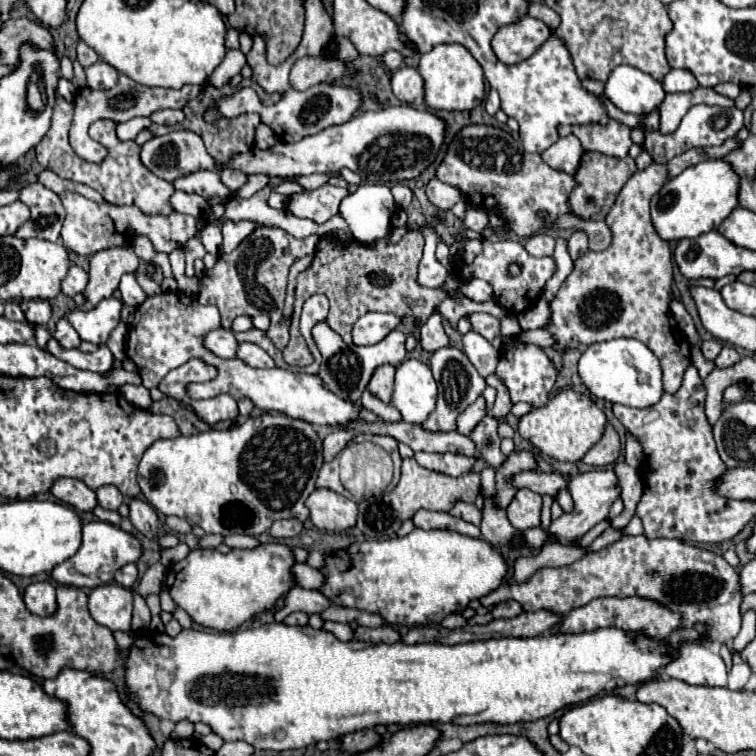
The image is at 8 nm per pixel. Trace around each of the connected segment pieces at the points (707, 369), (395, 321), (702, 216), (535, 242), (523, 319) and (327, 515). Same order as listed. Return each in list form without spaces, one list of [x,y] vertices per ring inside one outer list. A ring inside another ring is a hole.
[[[696,344],[696,346],[692,346],[692,364],[698,368],[698,372],[700,372],[700,378],[706,378],[712,370],[714,370],[714,362],[708,362],[702,354],[700,354],[700,346]]]
[[[368,312],[362,318],[356,320],[354,328],[352,328],[352,336],[354,336],[354,344],[356,346],[368,346],[368,344],[376,344],[382,338],[388,336],[390,330],[394,330],[398,324],[402,322],[402,318],[398,314],[380,314],[380,312]]]
[[[704,160],[696,166],[686,168],[682,174],[668,180],[650,202],[654,230],[666,242],[698,238],[700,234],[716,230],[720,222],[724,222],[736,206],[738,206],[738,176],[730,168],[730,164],[722,160]]]
[[[540,232],[530,236],[524,246],[532,256],[550,256],[554,252],[554,238],[550,234]]]
[[[540,298],[536,300],[528,310],[524,310],[518,320],[520,320],[520,326],[524,330],[534,330],[534,328],[546,328],[550,324],[550,318],[552,318],[552,310],[550,310],[550,302],[546,302],[546,298]]]
[[[314,490],[308,496],[306,506],[310,508],[310,520],[320,530],[344,532],[356,524],[358,504],[336,494],[334,490]]]

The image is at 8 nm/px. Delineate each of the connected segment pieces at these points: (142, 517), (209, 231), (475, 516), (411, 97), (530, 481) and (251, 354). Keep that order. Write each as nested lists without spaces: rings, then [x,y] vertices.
[[[138,498],[130,500],[128,508],[130,508],[130,516],[128,518],[134,524],[134,528],[138,532],[142,532],[144,536],[148,536],[148,538],[156,538],[160,522],[158,522],[158,516],[156,516],[154,508],[148,502],[138,500]]]
[[[206,224],[204,230],[202,230],[202,236],[200,236],[204,248],[208,254],[212,256],[218,256],[220,254],[220,246],[222,246],[222,234],[220,234],[220,226],[216,224]]]
[[[456,502],[454,508],[450,510],[452,516],[458,516],[466,522],[472,522],[476,526],[480,526],[480,520],[482,520],[482,512],[474,506],[474,504],[466,504],[466,502]]]
[[[412,66],[398,68],[392,74],[392,92],[398,100],[420,108],[424,104],[424,80],[420,72]]]
[[[522,472],[518,476],[514,476],[512,484],[518,488],[530,488],[532,492],[538,492],[540,496],[552,496],[554,500],[558,498],[560,490],[568,490],[568,482],[570,478],[564,478],[556,472],[550,474],[542,474],[542,472]]]
[[[240,342],[236,348],[236,358],[254,368],[274,368],[274,360],[256,344]]]

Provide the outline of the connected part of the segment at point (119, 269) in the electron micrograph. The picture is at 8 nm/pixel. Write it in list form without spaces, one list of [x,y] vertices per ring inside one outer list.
[[[130,246],[126,248],[110,248],[100,250],[90,260],[90,280],[84,290],[84,304],[78,310],[92,310],[100,304],[100,300],[110,298],[120,284],[120,278],[128,272],[136,272],[140,258],[134,254]]]

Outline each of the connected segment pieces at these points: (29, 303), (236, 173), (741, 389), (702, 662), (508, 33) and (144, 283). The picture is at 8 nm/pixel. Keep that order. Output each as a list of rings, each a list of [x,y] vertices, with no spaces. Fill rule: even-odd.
[[[24,300],[22,310],[24,310],[24,316],[28,322],[40,324],[40,326],[46,326],[50,320],[50,314],[52,314],[50,304],[46,300]]]
[[[228,168],[220,170],[220,178],[222,178],[222,182],[228,188],[234,188],[234,190],[242,188],[248,182],[248,176],[244,172],[240,172],[240,170],[228,170]]]
[[[740,384],[728,387],[723,394],[723,402],[735,402],[748,398],[748,389]]]
[[[682,644],[680,658],[666,664],[664,672],[670,678],[692,686],[726,686],[728,674],[722,656],[702,644]]]
[[[524,16],[520,22],[504,26],[492,38],[492,50],[500,62],[512,66],[516,62],[528,60],[548,38],[552,30],[530,16]]]
[[[136,274],[136,280],[138,280],[138,284],[142,286],[142,290],[144,290],[148,296],[156,296],[156,294],[162,292],[162,288],[160,288],[148,274]]]

